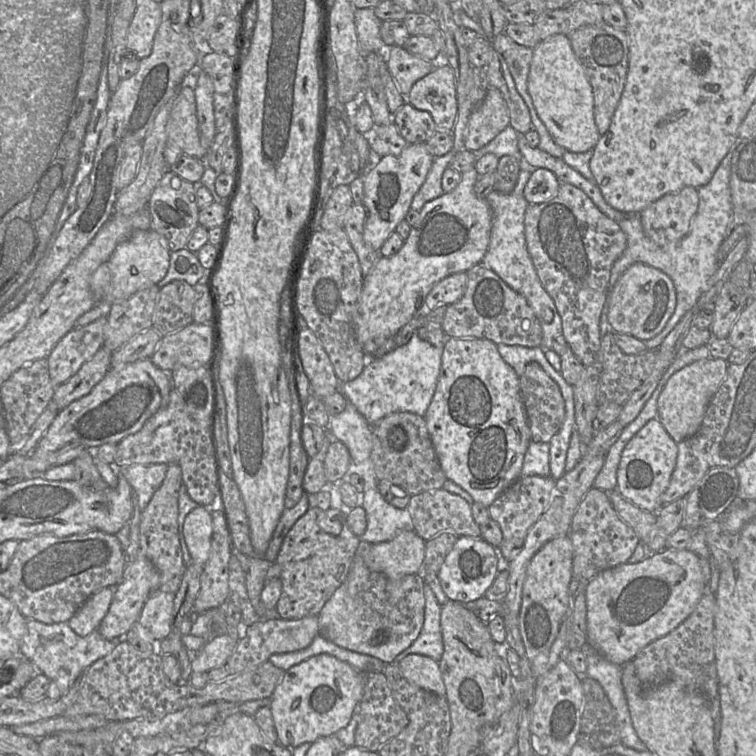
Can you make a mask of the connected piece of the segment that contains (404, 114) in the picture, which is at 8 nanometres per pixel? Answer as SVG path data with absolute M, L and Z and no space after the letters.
M408 102L392 115L392 122L408 144L425 143L437 130L427 111L418 110Z

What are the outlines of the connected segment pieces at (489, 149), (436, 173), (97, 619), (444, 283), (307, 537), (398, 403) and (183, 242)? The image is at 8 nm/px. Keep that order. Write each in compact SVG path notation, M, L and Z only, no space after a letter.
M508 125L487 145L472 152L476 159L487 153L494 154L497 158L505 155L513 156L519 162L520 169L526 170L531 175L537 167L531 165L521 154L518 147L518 137L519 133L511 125Z
M449 151L443 156L435 157L424 183L412 199L410 208L420 211L430 200L441 196L444 191L441 187L443 172L450 166L456 151Z
M105 587L92 594L68 620L77 635L85 637L99 627L112 602L113 588Z
M458 272L437 282L426 296L424 305L434 310L441 305L456 303L464 294L467 284L466 272Z
M309 508L285 536L273 563L280 567L281 595L275 610L282 619L318 616L323 606L346 580L360 537L347 524L347 509Z
M417 331L405 345L396 347L381 357L368 357L358 377L340 383L339 389L347 400L374 426L394 412L411 412L424 417L435 393L443 347L436 347L422 340Z
M171 171L165 172L147 204L152 229L165 239L167 248L178 251L187 247L193 231L199 225L199 211L194 183L188 182Z

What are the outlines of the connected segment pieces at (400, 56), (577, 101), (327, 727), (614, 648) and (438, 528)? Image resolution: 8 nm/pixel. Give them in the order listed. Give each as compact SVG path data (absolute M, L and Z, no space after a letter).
M401 46L386 48L385 62L400 93L405 97L417 80L434 70L430 60L413 55Z
M554 34L533 48L528 93L539 118L558 145L575 153L594 149L601 135L594 120L593 91L567 35Z
M318 654L284 671L269 705L279 744L295 748L347 726L353 713L358 713L365 682L366 673L328 654Z
M664 549L660 552L652 553L649 557L640 562L633 564L625 563L600 572L589 581L585 581L585 601L587 609L587 644L597 650L612 663L618 665L626 664L627 662L631 661L645 646L647 646L654 640L667 635L672 630L677 628L693 612L702 597L704 588L710 579L710 575L711 568L708 559L700 558L689 550L677 549Z
M443 488L424 491L411 496L407 510L414 531L425 541L432 539L441 532L452 532L458 537L481 538L480 526L473 519L471 505L462 497Z

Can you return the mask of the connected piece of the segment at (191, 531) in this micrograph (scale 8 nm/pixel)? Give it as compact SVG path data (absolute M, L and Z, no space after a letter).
M198 505L190 511L183 524L183 535L192 563L204 565L211 552L213 522L210 509Z

